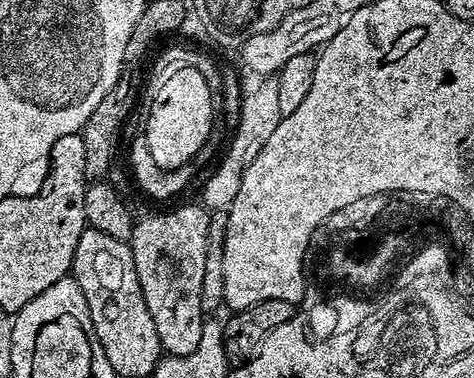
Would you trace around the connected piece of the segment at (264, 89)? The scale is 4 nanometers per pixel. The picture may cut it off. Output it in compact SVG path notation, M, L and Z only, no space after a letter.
M263 79L258 84L259 86L252 93L244 95L243 102L239 105L239 122L235 125L235 134L232 137L230 135L225 152L218 158L214 168L210 170L210 172L212 171L211 178L203 185L201 204L208 211L226 211L231 208L233 199L237 199L237 187L241 187L241 179L245 175L249 163L253 163L253 159L257 159L257 155L261 155L261 147L265 147L269 135L273 135L273 131L277 131L279 120L285 116L281 111L281 106L278 105L275 80Z

